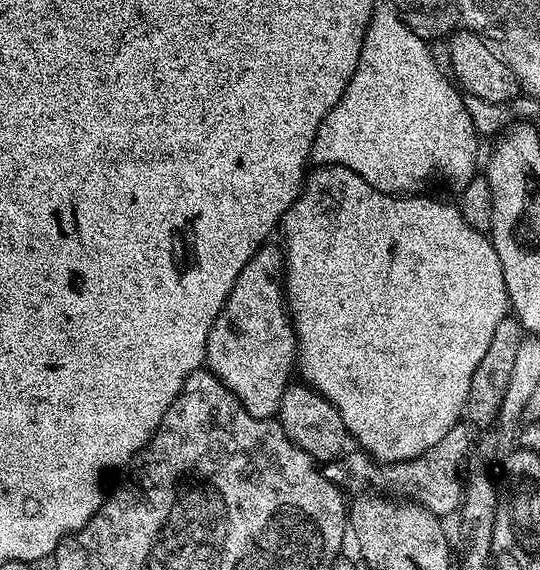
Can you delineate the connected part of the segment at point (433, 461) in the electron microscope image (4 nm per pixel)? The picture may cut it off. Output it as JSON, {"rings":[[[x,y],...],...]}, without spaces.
{"rings":[[[458,422],[451,430],[447,430],[447,434],[443,434],[443,442],[435,442],[435,446],[431,446],[431,450],[427,450],[423,455],[394,464],[374,462],[369,453],[364,450],[346,451],[337,459],[328,461],[324,465],[325,477],[336,488],[346,493],[365,494],[370,490],[376,490],[393,498],[413,500],[434,512],[436,516],[452,517],[461,504],[463,461],[470,455],[469,432],[464,425]]]}

